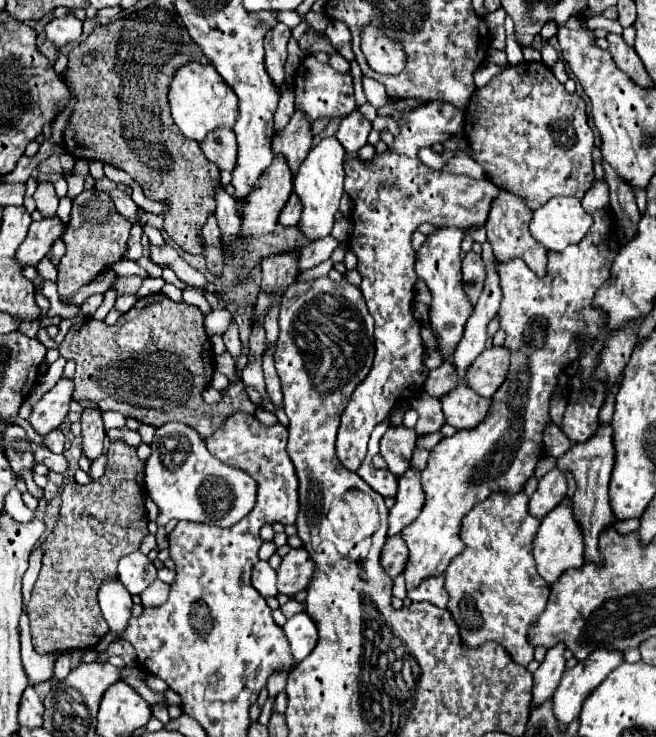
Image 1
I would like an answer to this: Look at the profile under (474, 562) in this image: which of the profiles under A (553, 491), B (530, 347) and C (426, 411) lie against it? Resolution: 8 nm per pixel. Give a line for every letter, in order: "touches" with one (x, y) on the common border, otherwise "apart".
A: touches (530, 512)
B: touches (464, 518)
C: apart

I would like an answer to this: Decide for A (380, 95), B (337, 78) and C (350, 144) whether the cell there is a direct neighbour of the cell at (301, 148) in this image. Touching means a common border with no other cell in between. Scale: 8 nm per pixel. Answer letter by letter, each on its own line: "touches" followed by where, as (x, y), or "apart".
A: apart
B: touches (304, 115)
C: apart

